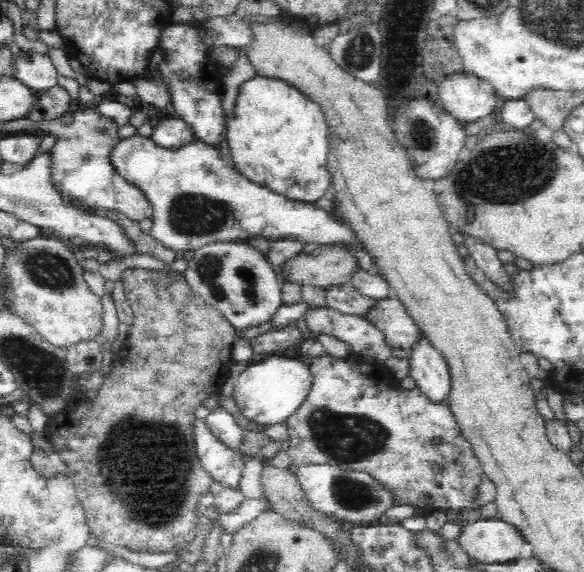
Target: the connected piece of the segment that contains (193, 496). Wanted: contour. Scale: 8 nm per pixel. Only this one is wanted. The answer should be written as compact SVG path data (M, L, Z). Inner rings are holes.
M129 268L123 272L120 281L127 303L131 305L135 317L129 328L128 338L121 346L120 351L113 357L111 373L104 378L99 394L90 403L85 400L84 393L77 392L75 399L65 410L49 417L43 435L54 448L56 461L63 460L67 464L66 477L73 481L93 542L107 542L107 544L115 544L117 547L128 548L133 552L145 551L153 554L176 552L177 555L183 556L188 552L189 542L193 542L193 538L195 538L196 525L198 524L197 504L209 490L209 485L213 481L210 474L200 465L200 460L196 455L191 432L192 420L195 418L195 408L223 386L237 369L231 354L236 329L223 317L221 312L206 304L197 294L193 293L181 273L169 274L155 270L143 270L143 268Z

